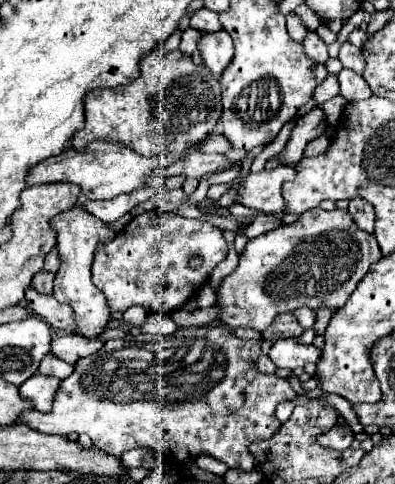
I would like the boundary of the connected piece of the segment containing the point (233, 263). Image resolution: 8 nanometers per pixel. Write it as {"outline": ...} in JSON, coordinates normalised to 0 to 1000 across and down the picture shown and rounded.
{"outline":[[[582,506],[582,510],[577,510],[577,531],[572,531],[567,539],[557,539],[557,543],[542,552],[537,568],[532,568],[532,589],[537,589],[537,597],[547,601],[552,581],[562,581],[567,568],[582,568],[597,552],[603,552],[603,523],[592,519],[592,506]]]}

